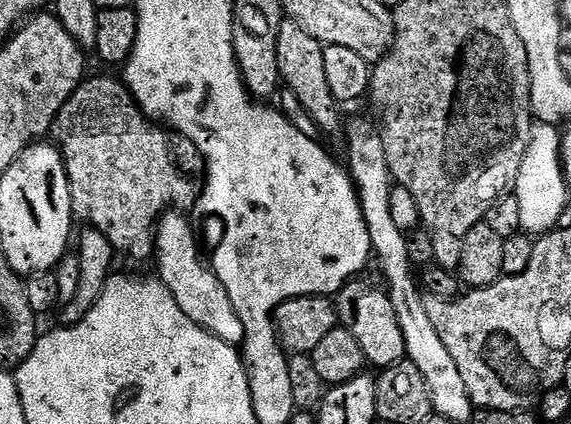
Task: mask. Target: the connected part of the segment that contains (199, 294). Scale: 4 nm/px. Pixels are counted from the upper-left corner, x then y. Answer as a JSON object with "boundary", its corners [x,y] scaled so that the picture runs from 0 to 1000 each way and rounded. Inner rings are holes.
{"boundary":[[[296,495],[280,514],[273,533],[270,568],[270,616],[277,658],[305,693],[305,712],[319,722],[319,736],[333,748],[349,774],[357,774],[370,792],[408,816],[427,807],[424,757],[405,719],[403,700],[371,632],[350,606],[350,575],[343,568],[338,521],[308,495]]]}

